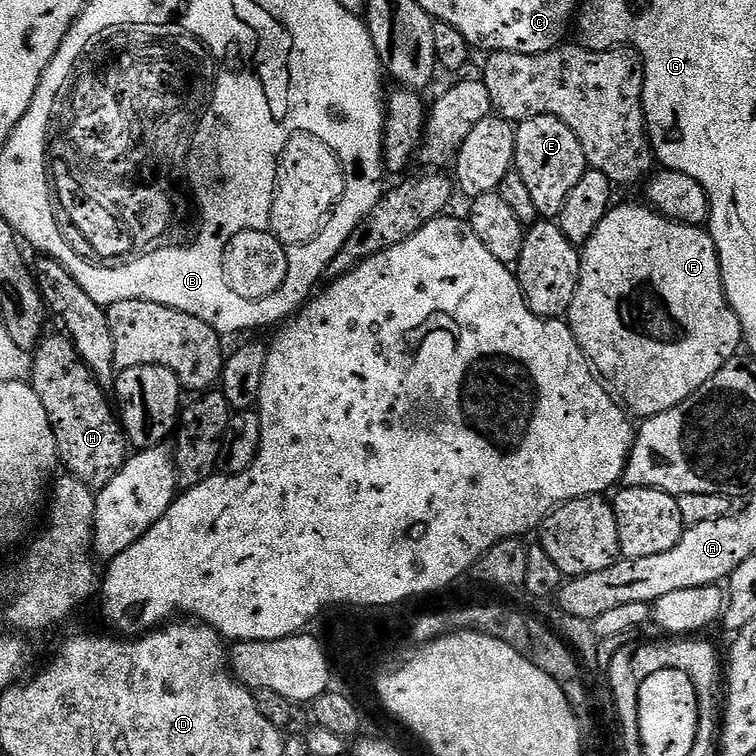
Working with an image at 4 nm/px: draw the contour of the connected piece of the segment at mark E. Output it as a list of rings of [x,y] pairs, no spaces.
[[[535,116],[521,120],[516,129],[516,162],[514,168],[519,172],[522,182],[530,192],[534,206],[544,218],[560,215],[571,191],[578,186],[584,173],[589,170],[588,159],[570,126],[553,116]]]

